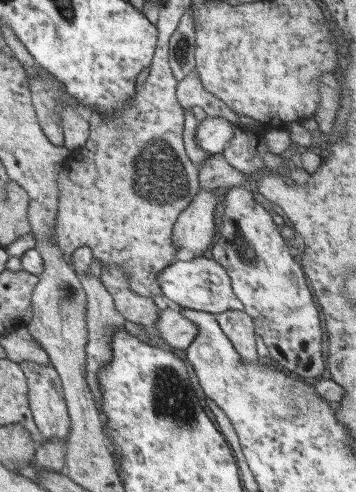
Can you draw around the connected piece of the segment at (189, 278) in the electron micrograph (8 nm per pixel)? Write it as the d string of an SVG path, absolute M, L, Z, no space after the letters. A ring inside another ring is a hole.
M193 257L188 261L174 260L157 275L161 294L181 308L198 309L216 315L225 310L243 310L243 304L231 289L227 272L213 259Z

